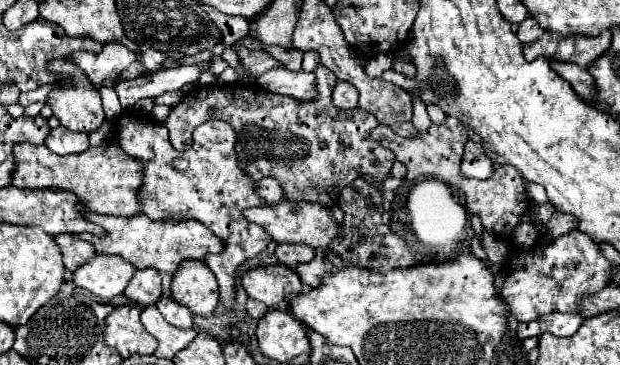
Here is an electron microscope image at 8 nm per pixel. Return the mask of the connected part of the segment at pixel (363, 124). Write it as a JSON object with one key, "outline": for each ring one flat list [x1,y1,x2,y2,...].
{"outline":[[324,65,314,71,318,79,318,101,294,101,292,97,274,95,258,85,240,87,198,87,188,93,176,107,172,107,166,127,170,137,180,137,180,117,206,117,222,119,232,125,238,135,238,161,258,183,264,177,274,177,288,201,310,201,322,207,332,207,338,195,354,179,372,175,376,183,382,183,390,175,394,153,382,147,370,137,372,129,380,123,372,113,364,109,336,109,330,101,330,93,336,85,336,77]]}

